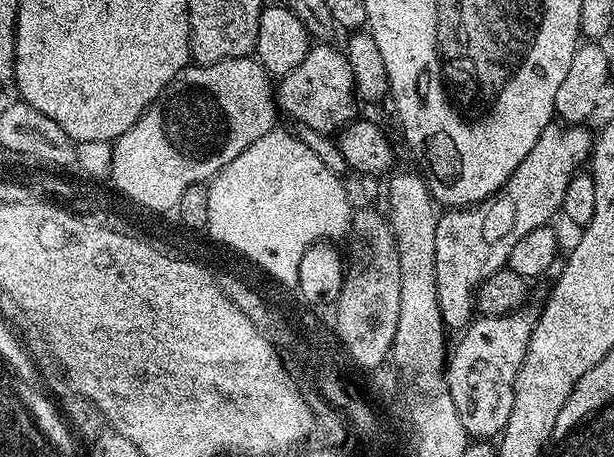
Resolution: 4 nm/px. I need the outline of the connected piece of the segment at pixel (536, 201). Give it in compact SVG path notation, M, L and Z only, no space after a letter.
M550 126L538 138L538 142L534 142L534 150L530 150L530 154L526 154L526 158L522 158L522 162L518 166L518 170L514 170L514 174L510 174L510 178L505 182L503 188L494 196L487 196L486 199L481 200L479 204L473 204L467 208L454 208L445 211L439 217L437 222L437 233L434 236L434 258L436 259L436 284L437 284L437 297L440 299L441 317L444 319L445 325L449 329L458 328L464 330L468 327L470 321L474 316L474 309L476 308L476 290L482 282L486 282L486 278L490 278L495 272L505 267L510 258L510 250L514 246L518 246L518 242L522 242L522 238L526 238L526 234L530 234L530 230L538 230L545 227L549 223L548 220L552 215L559 213L563 206L563 199L566 195L566 188L570 184L572 177L581 171L582 166L580 163L589 159L590 153L594 147L594 136L587 127L584 126Z

